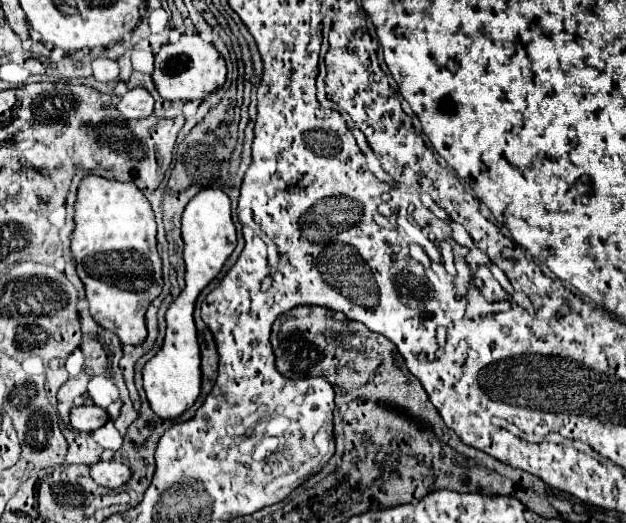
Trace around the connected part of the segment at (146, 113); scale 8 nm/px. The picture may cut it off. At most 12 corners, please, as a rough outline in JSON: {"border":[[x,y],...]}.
{"border":[[144,87],[128,91],[118,111],[126,119],[150,117],[154,99]]}

